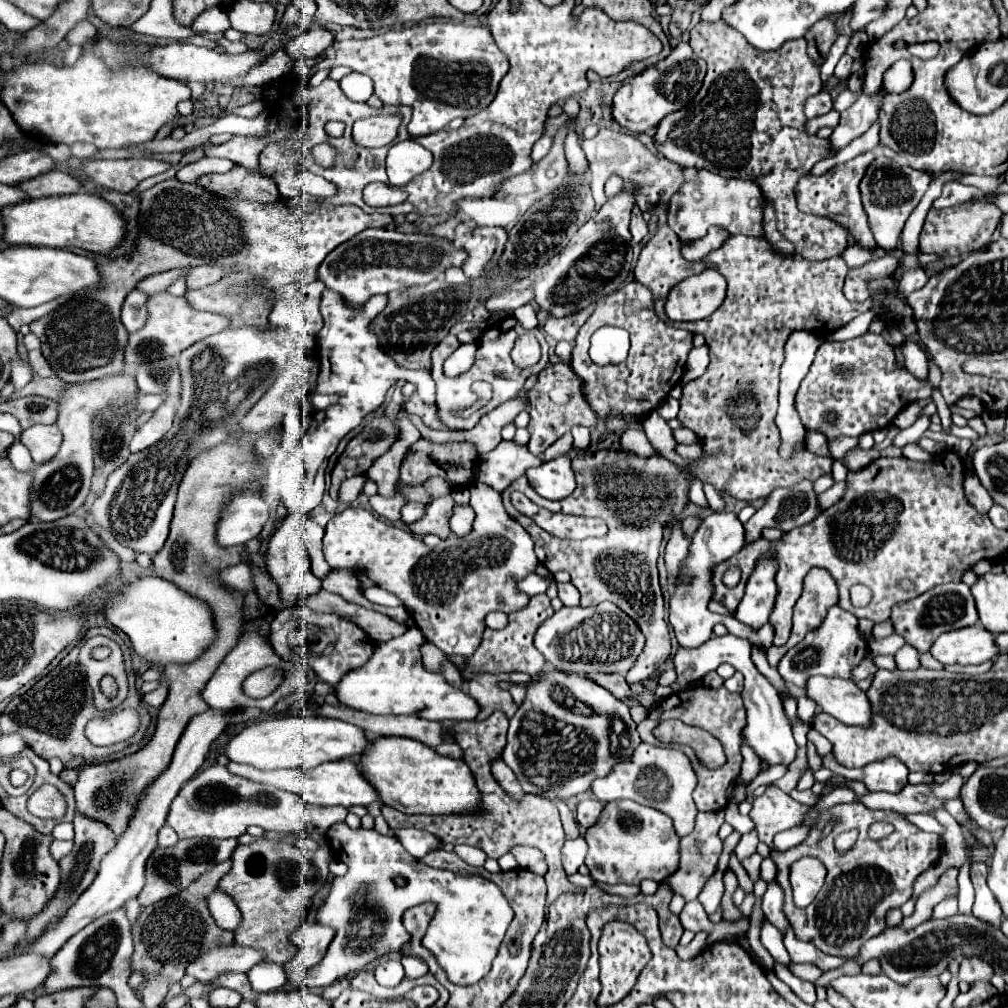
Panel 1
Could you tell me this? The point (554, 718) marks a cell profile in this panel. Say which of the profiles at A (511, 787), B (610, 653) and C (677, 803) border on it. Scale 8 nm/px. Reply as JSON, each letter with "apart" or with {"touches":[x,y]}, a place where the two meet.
{"A":{"touches":[513,773]},"B":{"touches":[565,670]},"C":{"touches":[613,764]}}

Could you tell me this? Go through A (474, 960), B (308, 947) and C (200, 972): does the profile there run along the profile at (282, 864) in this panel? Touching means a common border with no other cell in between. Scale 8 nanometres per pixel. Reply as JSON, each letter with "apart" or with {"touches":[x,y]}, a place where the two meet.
{"A":{"touches":[331,849]},"B":{"touches":[293,943]},"C":{"touches":[252,948]}}

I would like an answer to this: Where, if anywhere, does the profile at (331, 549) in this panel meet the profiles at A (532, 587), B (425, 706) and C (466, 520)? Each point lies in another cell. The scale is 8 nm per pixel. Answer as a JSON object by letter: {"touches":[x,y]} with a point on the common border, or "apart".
{"A":{"touches":[522,579]},"B":{"touches":[421,632]},"C":{"touches":[471,526]}}

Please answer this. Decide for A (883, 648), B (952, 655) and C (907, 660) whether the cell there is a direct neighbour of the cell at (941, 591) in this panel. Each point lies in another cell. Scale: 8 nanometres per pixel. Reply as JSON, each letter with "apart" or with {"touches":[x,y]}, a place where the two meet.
{"A":{"touches":[900,637]},"B":{"touches":[951,630]},"C":{"touches":[913,647]}}

